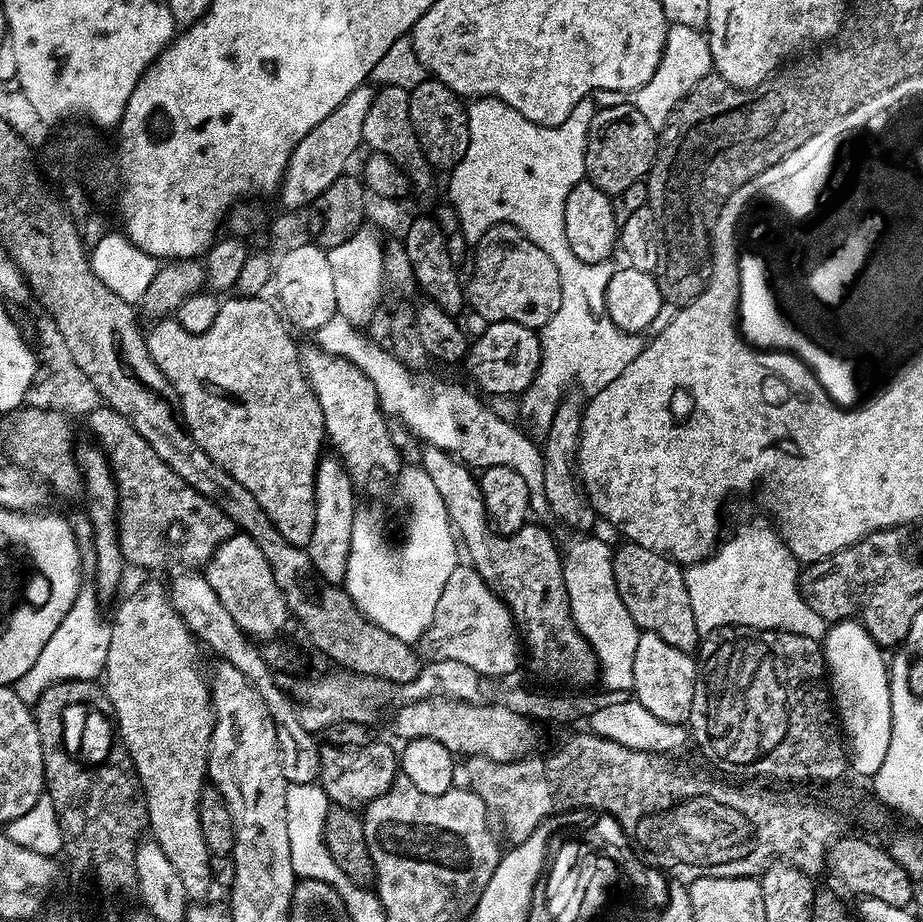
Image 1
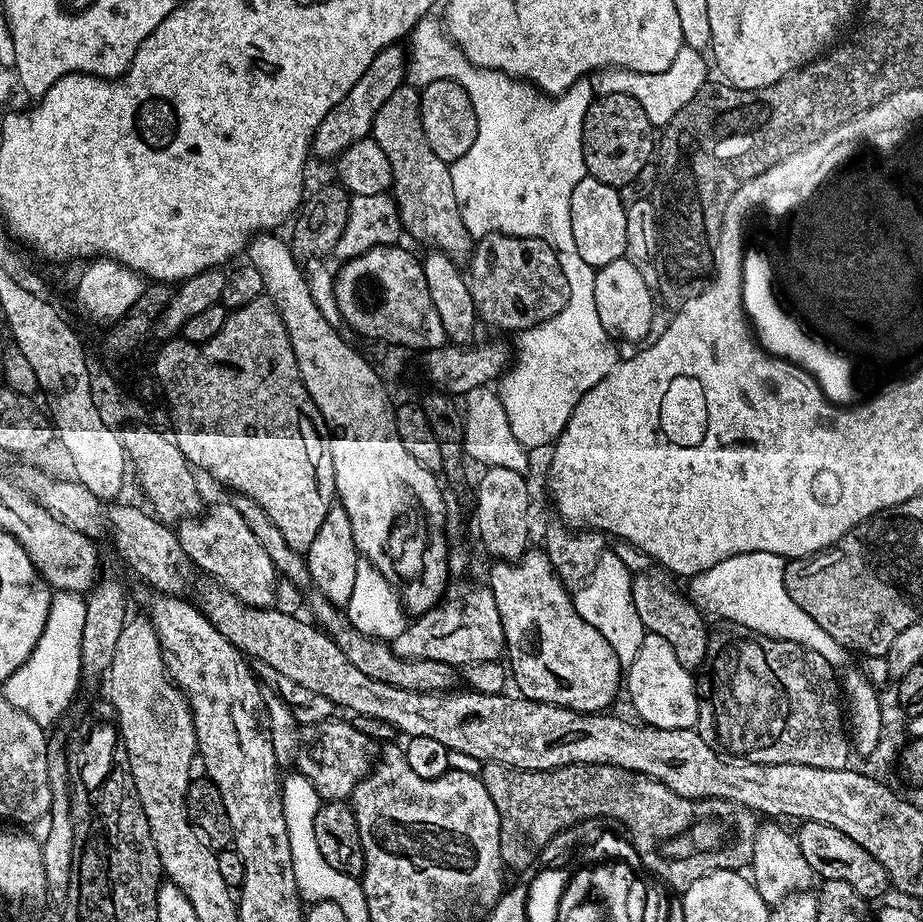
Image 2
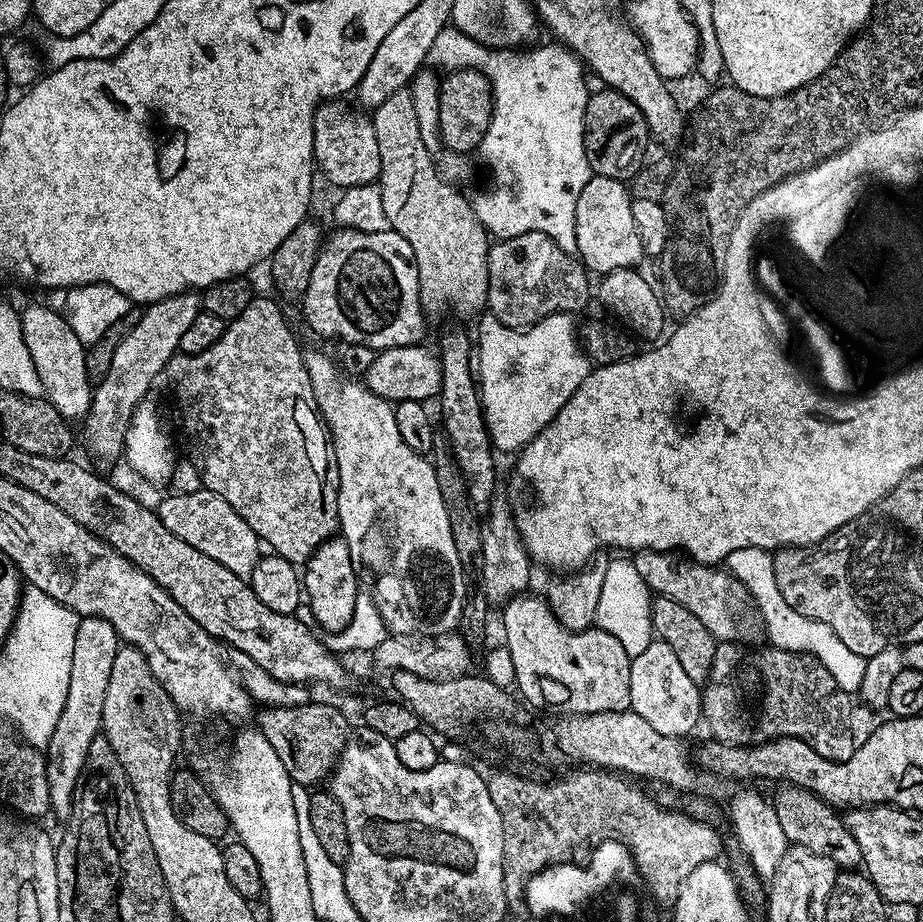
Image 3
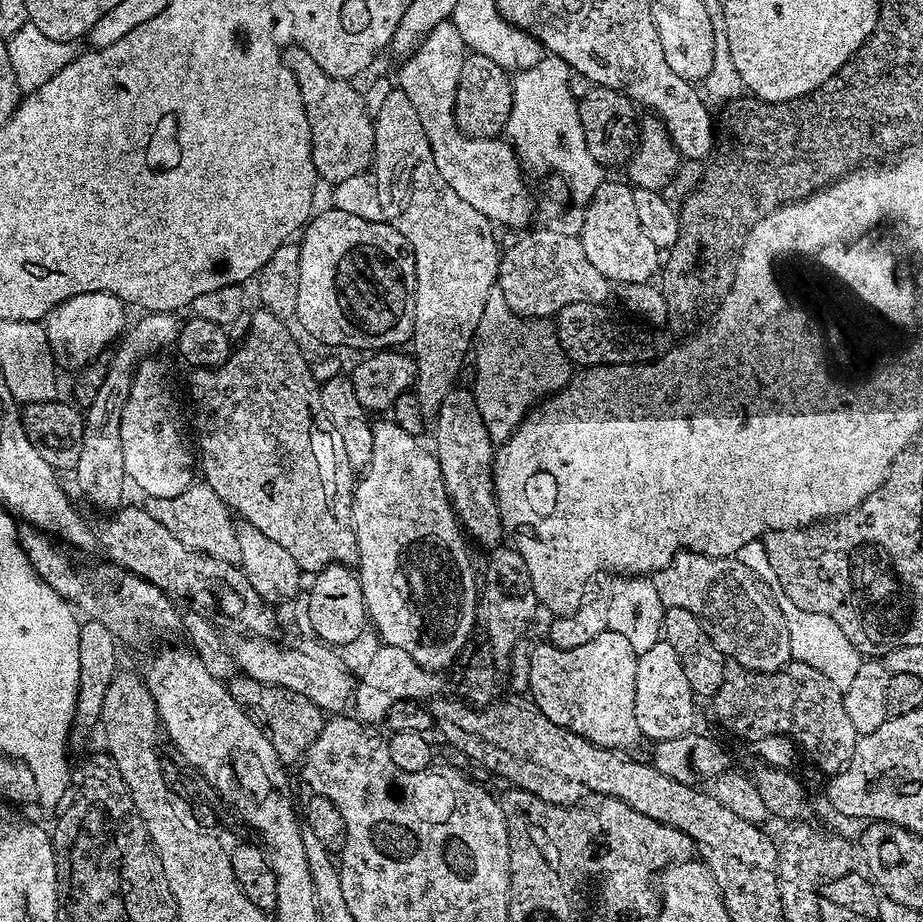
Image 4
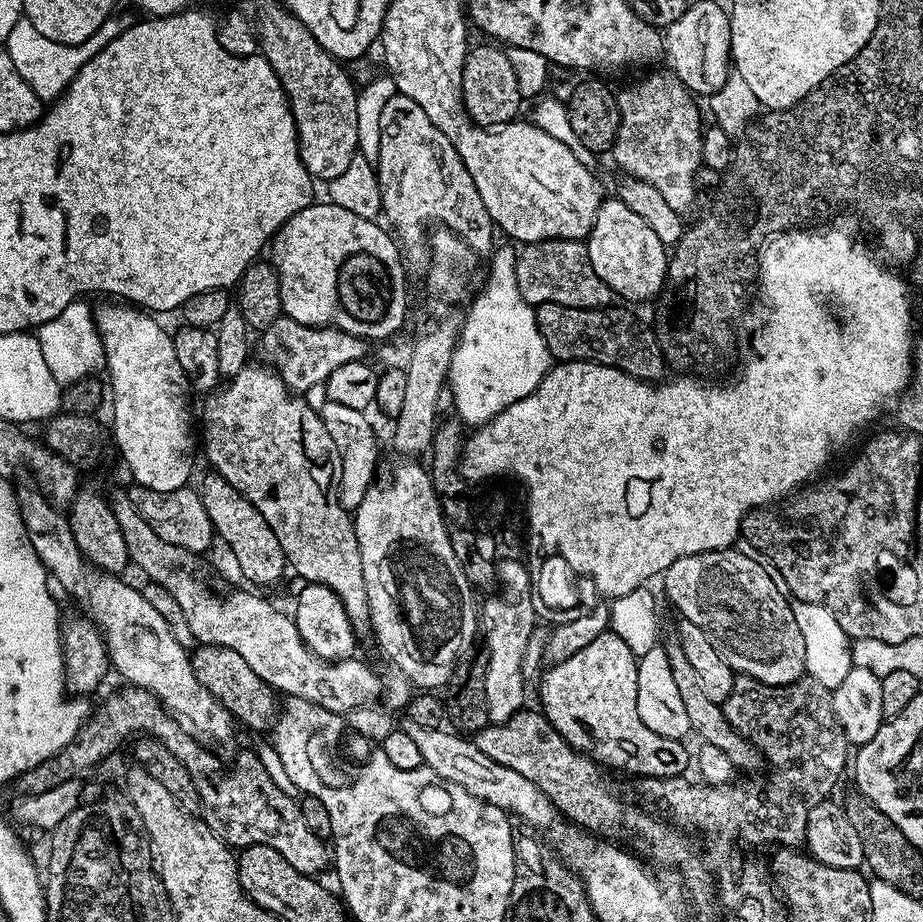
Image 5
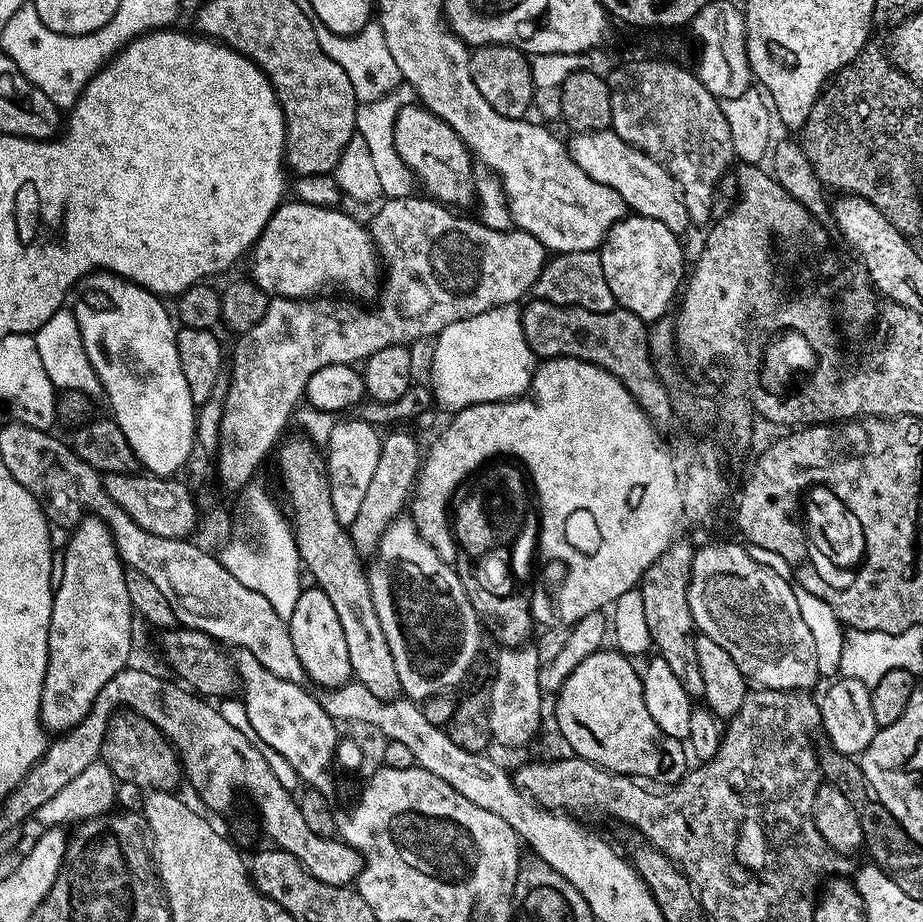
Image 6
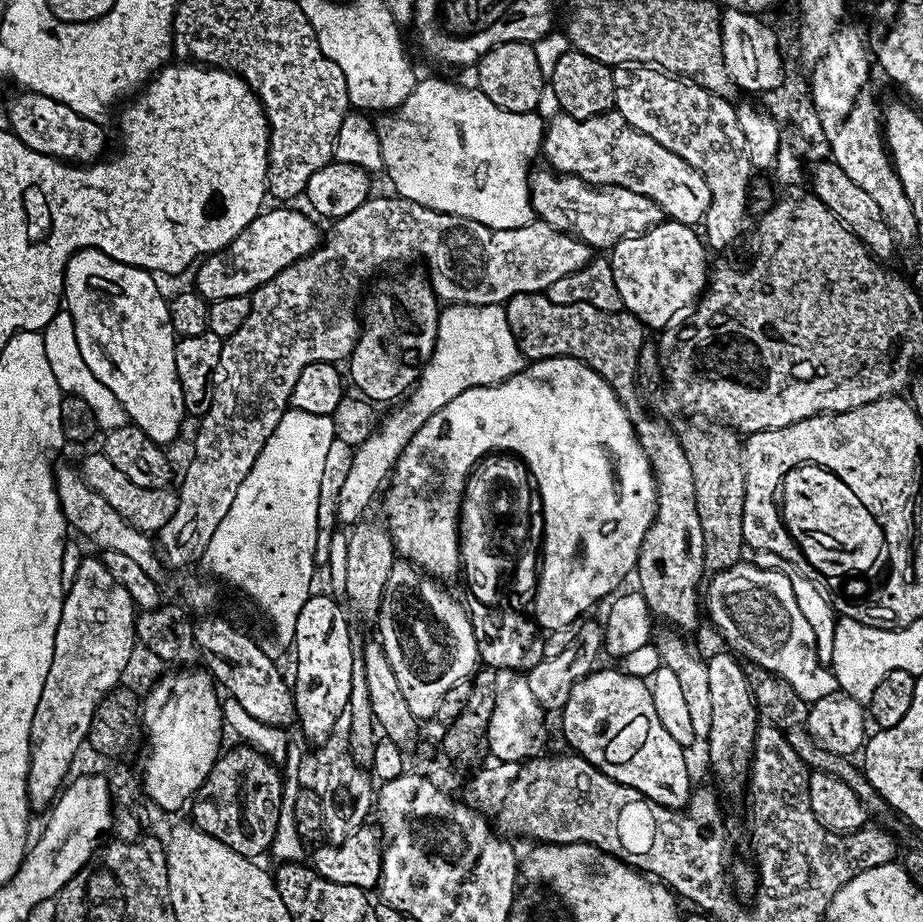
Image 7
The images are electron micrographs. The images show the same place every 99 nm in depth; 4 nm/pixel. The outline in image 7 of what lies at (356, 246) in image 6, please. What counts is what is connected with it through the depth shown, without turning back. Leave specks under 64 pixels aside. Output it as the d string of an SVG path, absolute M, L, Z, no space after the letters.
M272 206L261 211L259 216L234 238L221 252L213 252L199 261L196 272L195 291L206 301L218 298L251 296L274 274L282 274L288 266L311 254L322 243L322 232L316 229L317 221L311 215L292 208L296 206Z

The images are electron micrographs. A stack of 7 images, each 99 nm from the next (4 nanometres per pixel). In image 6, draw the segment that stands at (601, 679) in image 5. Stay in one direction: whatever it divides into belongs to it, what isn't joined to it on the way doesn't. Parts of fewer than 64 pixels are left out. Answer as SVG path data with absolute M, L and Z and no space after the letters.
M619 650L608 651L590 654L566 678L555 697L556 728L561 738L580 759L609 772L647 778L660 786L677 784L689 767L685 745L666 735L650 718L644 701L644 682L638 668L632 665L635 663Z

